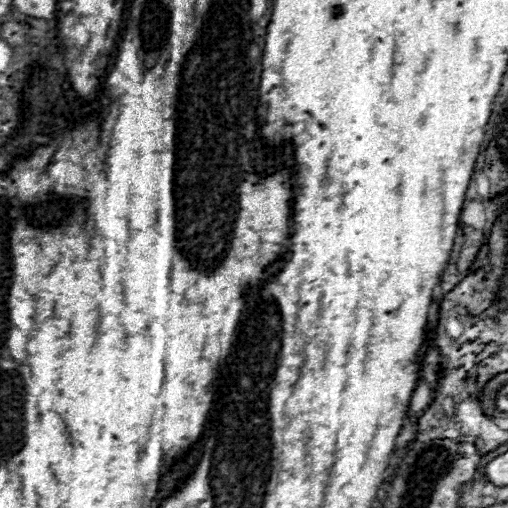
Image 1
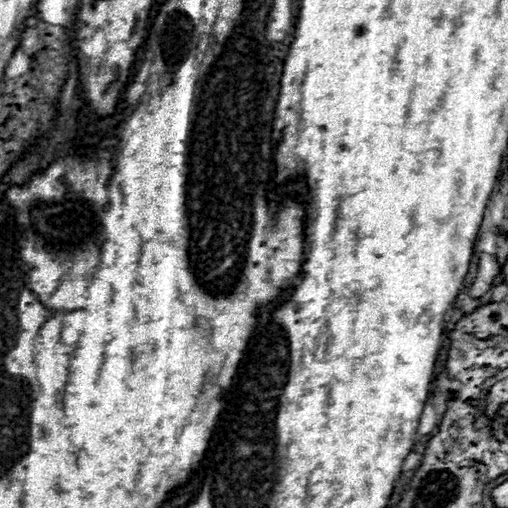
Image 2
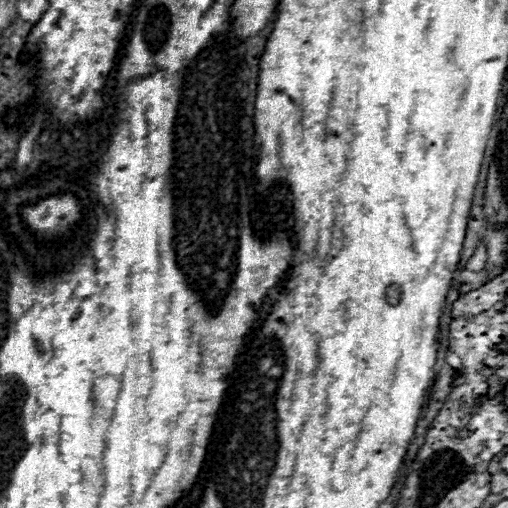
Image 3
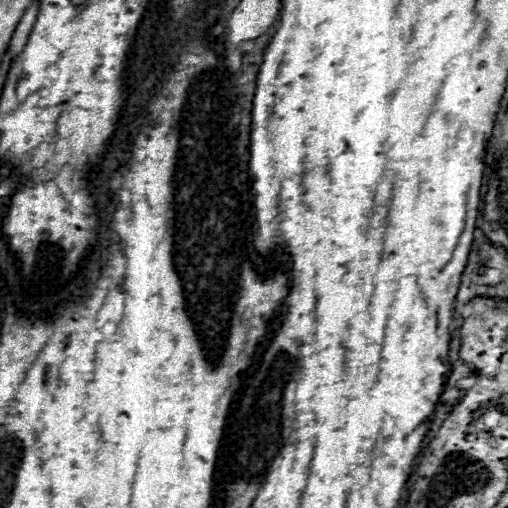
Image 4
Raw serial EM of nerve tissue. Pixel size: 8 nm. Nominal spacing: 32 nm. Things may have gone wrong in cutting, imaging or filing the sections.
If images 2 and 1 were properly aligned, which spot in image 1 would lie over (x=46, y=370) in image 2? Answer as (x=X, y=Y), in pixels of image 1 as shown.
(x=40, y=364)

